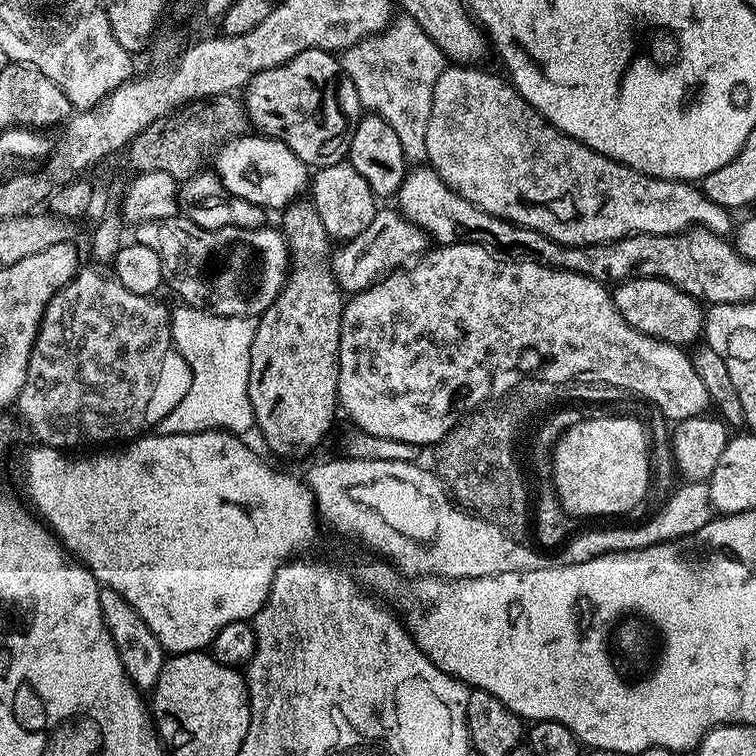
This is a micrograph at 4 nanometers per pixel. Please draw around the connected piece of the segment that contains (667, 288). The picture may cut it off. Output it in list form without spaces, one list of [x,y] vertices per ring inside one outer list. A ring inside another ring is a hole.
[[[653,276],[625,280],[624,283],[615,285],[612,300],[616,303],[618,314],[622,314],[622,318],[626,318],[630,326],[634,326],[634,330],[658,338],[662,342],[689,346],[688,344],[692,343],[695,345],[705,335],[706,312],[701,301],[686,294],[677,284],[668,280],[655,280]]]

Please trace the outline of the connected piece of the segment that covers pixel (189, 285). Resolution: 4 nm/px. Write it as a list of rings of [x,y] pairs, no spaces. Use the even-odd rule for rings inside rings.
[[[171,216],[165,220],[148,220],[136,228],[136,241],[146,249],[154,250],[161,262],[163,283],[173,288],[190,308],[200,308],[203,312],[213,312],[218,316],[246,316],[259,318],[277,298],[290,271],[290,253],[283,231],[265,226],[258,229],[222,228],[204,229],[194,221]]]

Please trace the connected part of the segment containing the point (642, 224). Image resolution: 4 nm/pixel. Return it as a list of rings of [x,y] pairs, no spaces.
[[[456,62],[445,67],[444,71],[440,73],[434,88],[432,117],[428,123],[428,133],[426,134],[427,163],[455,192],[462,198],[469,200],[474,206],[478,206],[495,216],[501,216],[503,220],[521,224],[530,230],[538,230],[542,234],[546,234],[546,238],[550,238],[559,244],[569,244],[572,248],[584,248],[588,244],[608,244],[611,240],[621,240],[624,236],[641,236],[642,234],[679,236],[681,232],[687,232],[698,227],[707,228],[709,232],[722,237],[727,237],[731,228],[733,231],[733,213],[729,209],[718,206],[718,202],[710,202],[710,198],[706,198],[706,194],[695,183],[686,180],[661,180],[658,176],[647,176],[644,172],[639,172],[630,166],[610,159],[609,156],[603,156],[601,152],[596,152],[590,146],[578,142],[553,126],[545,116],[530,107],[520,97],[520,93],[512,87],[503,75],[500,76],[495,76],[492,72],[483,72],[480,66],[469,66]]]

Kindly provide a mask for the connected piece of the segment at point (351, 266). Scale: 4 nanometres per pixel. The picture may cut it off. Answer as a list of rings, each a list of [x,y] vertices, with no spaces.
[[[381,207],[374,214],[374,222],[370,222],[370,226],[362,234],[358,234],[358,238],[341,243],[333,251],[332,270],[336,273],[341,292],[365,292],[372,284],[383,280],[389,272],[395,272],[419,261],[429,251],[428,233],[406,219],[403,212],[392,208]]]

